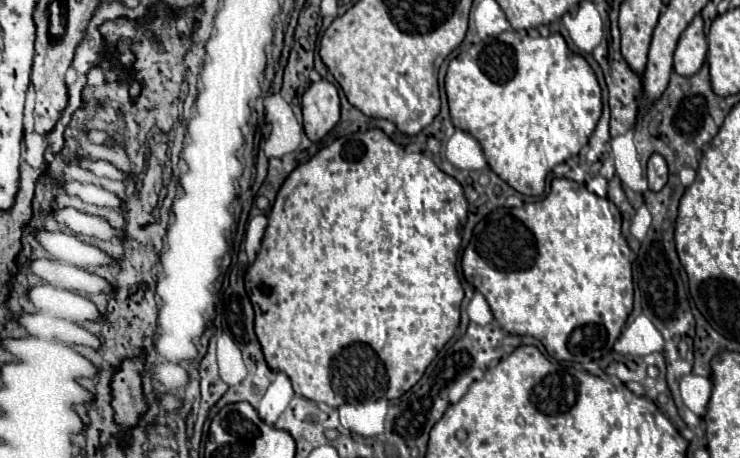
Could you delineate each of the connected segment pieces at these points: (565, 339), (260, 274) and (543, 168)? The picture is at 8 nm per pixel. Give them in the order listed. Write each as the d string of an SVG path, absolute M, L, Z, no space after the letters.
M554 178L550 184L550 194L544 200L532 202L532 204L524 204L522 208L500 208L494 210L492 214L488 214L488 218L480 220L476 224L474 236L468 244L468 248L462 254L462 272L464 278L468 280L468 284L472 284L490 304L490 310L496 318L496 322L510 334L528 334L538 338L544 348L548 350L548 354L554 360L570 360L570 362L590 362L590 360L598 360L604 354L612 352L614 342L620 338L620 332L632 312L632 298L634 298L634 280L632 280L632 264L630 264L630 248L628 242L622 234L622 216L618 212L618 208L606 200L606 198L598 198L596 194L588 192L586 186L568 180L568 178Z
M380 128L336 138L308 162L300 164L284 180L268 214L268 228L262 238L262 248L254 264L246 272L246 290L256 312L256 336L262 344L270 370L288 374L298 396L304 396L316 404L324 402L330 408L338 408L346 402L368 402L380 398L392 400L408 392L422 378L428 364L436 358L438 350L452 338L454 330L460 324L460 304L464 300L464 290L458 280L456 260L460 248L460 226L466 222L466 210L468 204L464 198L464 190L452 176L444 174L422 152L406 152Z
M510 30L470 46L450 62L446 72L446 94L452 124L470 132L480 142L488 166L524 196L542 196L546 176L554 166L576 156L580 148L588 144L602 116L602 90L598 78L584 56L568 48L562 34L530 38Z

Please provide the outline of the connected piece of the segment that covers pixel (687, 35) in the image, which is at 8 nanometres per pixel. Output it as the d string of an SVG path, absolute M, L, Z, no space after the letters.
M698 14L678 40L678 48L674 52L674 70L678 74L692 76L704 64L706 54L708 54L708 42L704 34L704 20Z

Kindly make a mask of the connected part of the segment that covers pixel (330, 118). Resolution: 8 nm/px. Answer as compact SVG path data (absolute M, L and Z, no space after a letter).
M328 80L310 84L310 88L304 92L304 98L302 98L302 112L304 112L306 136L312 142L318 142L340 120L338 88Z

